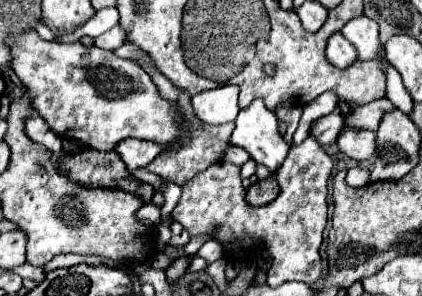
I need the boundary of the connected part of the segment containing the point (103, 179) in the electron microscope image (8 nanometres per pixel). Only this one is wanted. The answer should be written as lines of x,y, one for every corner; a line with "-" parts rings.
84,149
82,153
66,155
58,161
58,165
60,171
66,171
72,181
76,179
78,183
92,187
118,187
138,195
144,203
150,203
156,193
152,185
136,181
114,151

